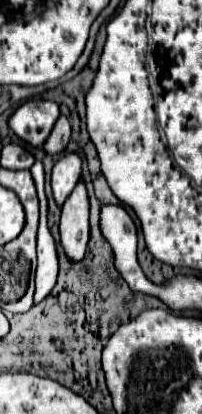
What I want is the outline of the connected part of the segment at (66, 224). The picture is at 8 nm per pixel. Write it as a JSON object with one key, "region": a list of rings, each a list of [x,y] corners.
{"region":[[[79,182],[71,192],[71,198],[61,208],[61,246],[71,262],[81,262],[89,240],[89,200],[85,184]]]}

